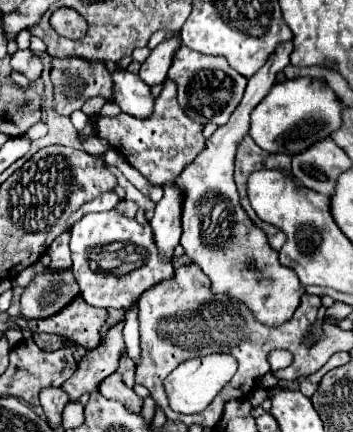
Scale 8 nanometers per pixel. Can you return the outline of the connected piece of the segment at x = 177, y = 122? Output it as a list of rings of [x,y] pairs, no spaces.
[[[172,80],[164,82],[162,94],[156,98],[154,114],[146,120],[120,112],[116,118],[98,118],[98,136],[108,140],[108,144],[118,150],[124,160],[136,168],[152,186],[162,186],[164,182],[176,180],[178,174],[194,162],[194,158],[206,148],[206,138],[202,134],[204,126],[186,118],[186,112],[178,106],[176,86]]]

